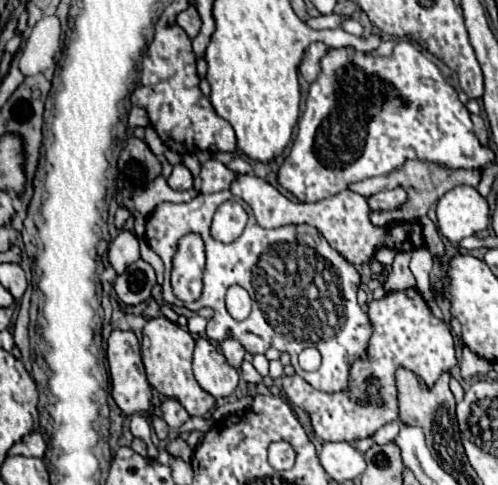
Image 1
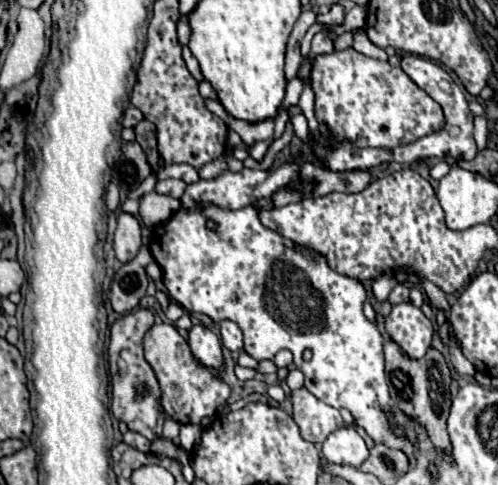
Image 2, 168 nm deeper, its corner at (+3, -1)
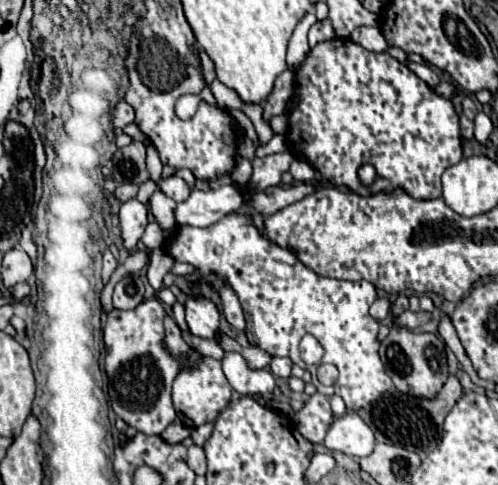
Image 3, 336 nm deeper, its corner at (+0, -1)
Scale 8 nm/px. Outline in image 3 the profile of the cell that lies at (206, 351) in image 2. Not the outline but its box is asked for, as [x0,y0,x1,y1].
[185,298,219,340]

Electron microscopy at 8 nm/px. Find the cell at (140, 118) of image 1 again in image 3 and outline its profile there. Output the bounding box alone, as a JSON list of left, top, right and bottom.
[113,100,135,128]

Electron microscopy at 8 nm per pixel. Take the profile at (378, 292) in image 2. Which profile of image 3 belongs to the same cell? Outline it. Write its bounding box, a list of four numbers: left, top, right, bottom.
[369,298,391,320]

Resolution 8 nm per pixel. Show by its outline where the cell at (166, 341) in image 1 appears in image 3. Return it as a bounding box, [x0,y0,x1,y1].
[163,316,233,426]

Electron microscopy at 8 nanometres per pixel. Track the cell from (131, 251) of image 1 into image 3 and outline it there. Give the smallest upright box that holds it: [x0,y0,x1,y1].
[119,200,149,252]

